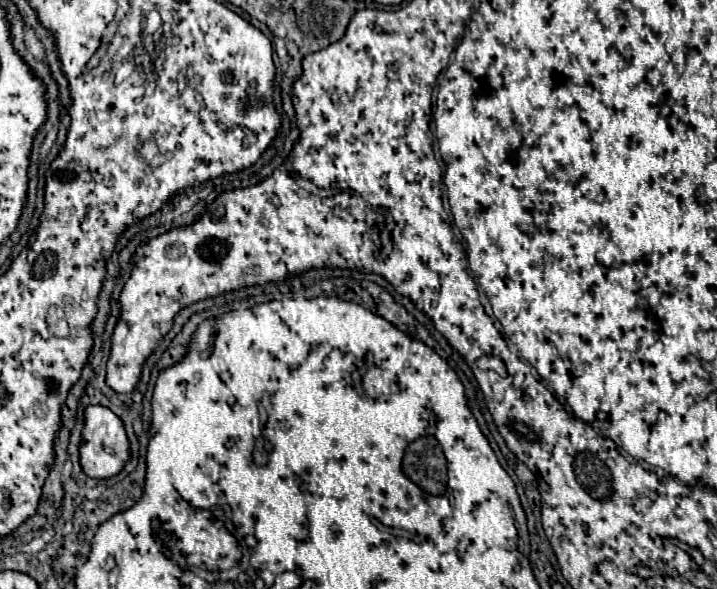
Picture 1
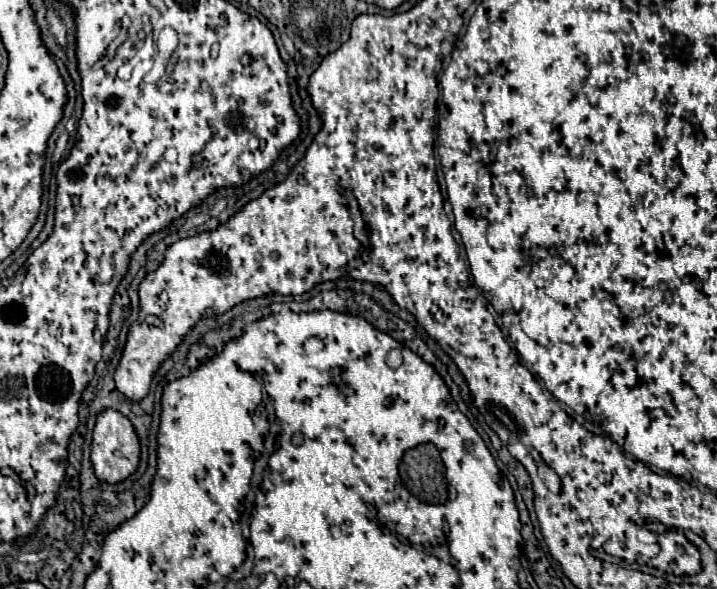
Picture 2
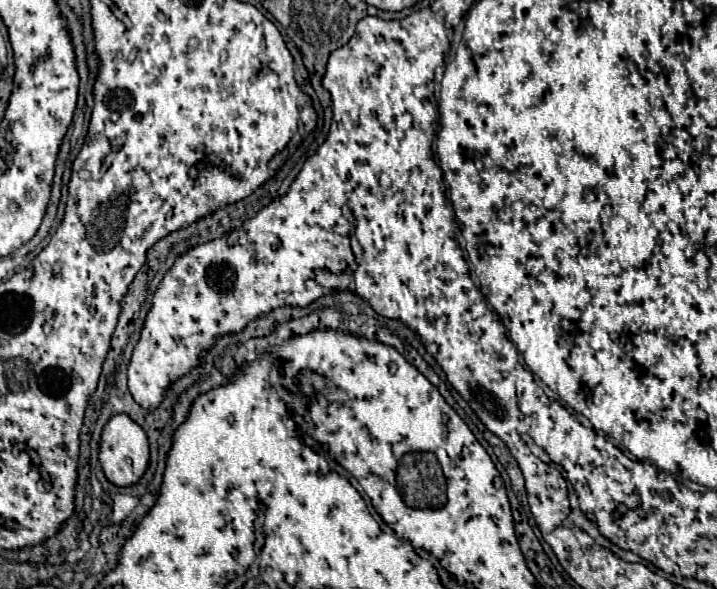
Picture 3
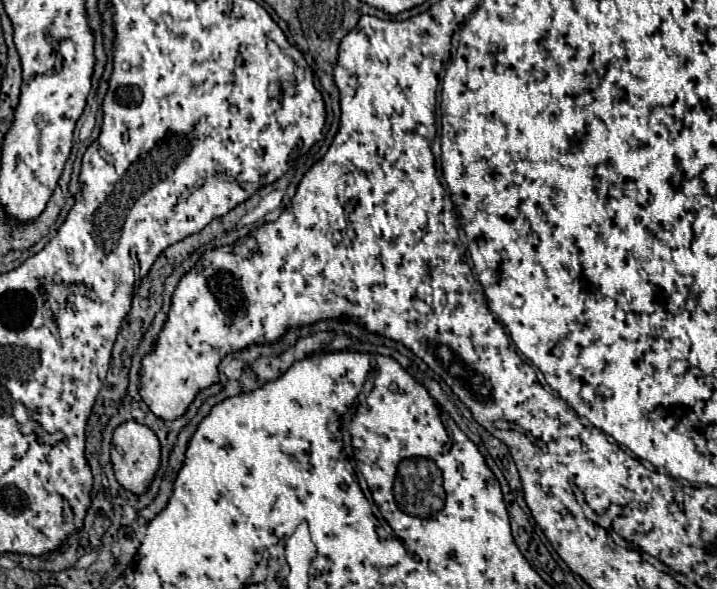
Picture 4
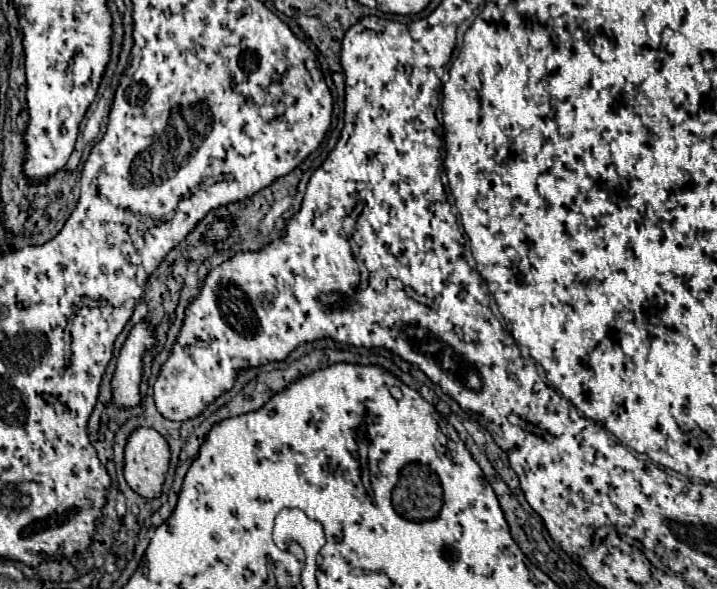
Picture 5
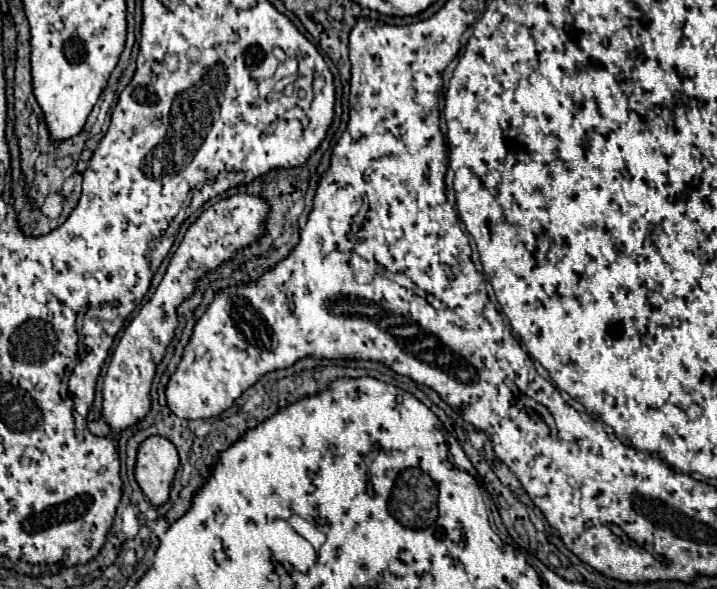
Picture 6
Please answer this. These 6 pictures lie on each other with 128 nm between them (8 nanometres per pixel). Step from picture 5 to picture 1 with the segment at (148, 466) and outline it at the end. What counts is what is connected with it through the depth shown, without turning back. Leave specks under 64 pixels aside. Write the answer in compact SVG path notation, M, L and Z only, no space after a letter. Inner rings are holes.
M88 406L84 412L84 432L80 446L80 464L90 478L112 478L130 460L130 442L122 420L106 406Z

